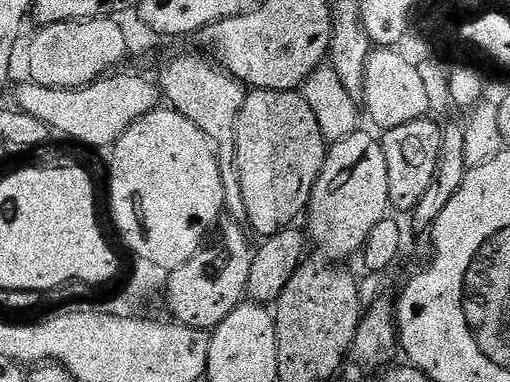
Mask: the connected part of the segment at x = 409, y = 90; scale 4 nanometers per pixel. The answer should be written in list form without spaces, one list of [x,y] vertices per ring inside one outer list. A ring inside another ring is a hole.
[[[379,47],[369,54],[365,68],[363,107],[372,123],[385,132],[430,114],[429,100],[416,64],[391,47]]]

